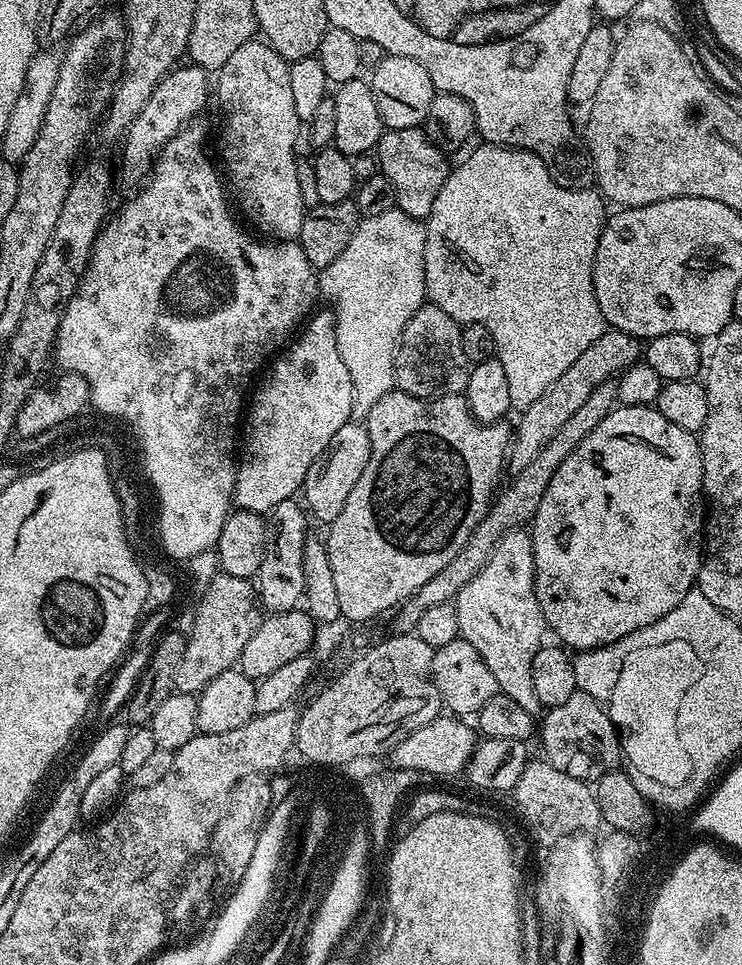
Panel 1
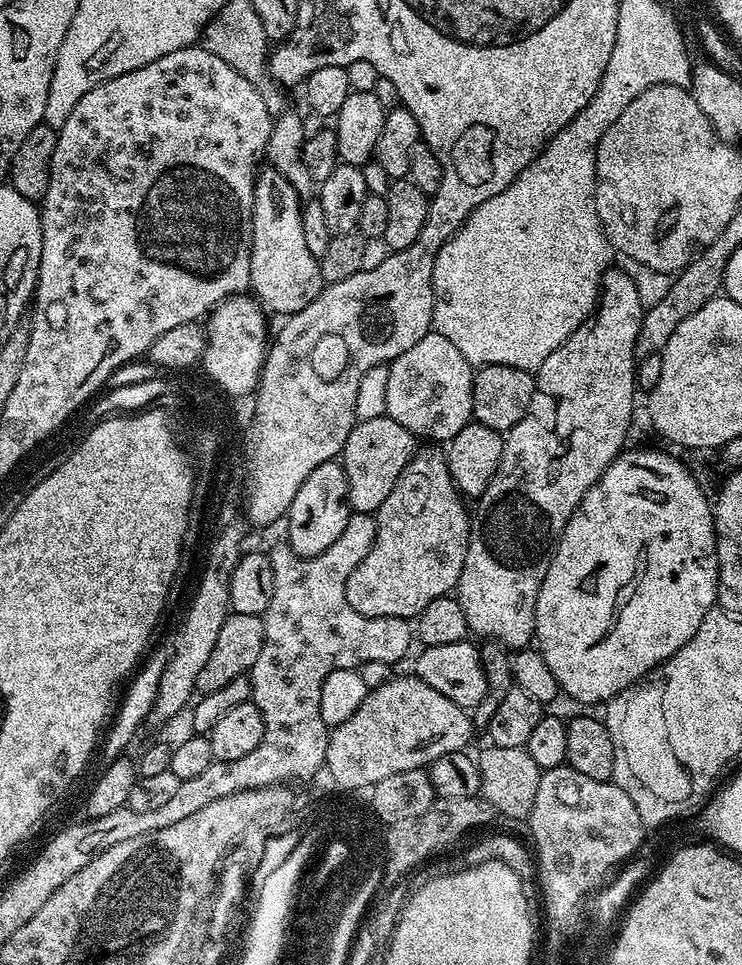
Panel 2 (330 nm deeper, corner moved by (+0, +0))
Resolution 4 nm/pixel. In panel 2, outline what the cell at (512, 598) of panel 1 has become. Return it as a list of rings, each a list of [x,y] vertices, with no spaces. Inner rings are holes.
[[[610,266],[604,271],[596,311],[534,373],[537,393],[552,403],[548,416],[540,416],[539,407],[533,406],[514,427],[508,429],[498,470],[475,501],[476,512],[474,508],[458,599],[466,613],[469,633],[476,635],[477,632],[480,638],[497,640],[509,650],[526,648],[533,643],[538,590],[542,586],[542,578],[546,578],[548,563],[552,561],[552,549],[556,547],[566,522],[570,522],[570,514],[574,514],[578,502],[582,502],[586,490],[598,482],[606,466],[610,466],[610,462],[614,462],[614,458],[626,448],[624,439],[628,436],[632,407],[638,397],[636,343],[646,311],[646,300],[640,297],[635,278],[616,267]]]

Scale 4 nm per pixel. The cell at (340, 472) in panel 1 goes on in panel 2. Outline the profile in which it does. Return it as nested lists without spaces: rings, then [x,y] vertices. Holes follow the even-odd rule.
[[[387,415],[357,422],[346,438],[342,453],[349,509],[352,512],[377,512],[382,502],[390,498],[390,490],[394,490],[417,447],[417,437]]]

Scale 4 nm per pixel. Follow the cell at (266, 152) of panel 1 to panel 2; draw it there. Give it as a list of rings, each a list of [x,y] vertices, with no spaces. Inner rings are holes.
[[[265,168],[265,172],[263,169],[257,175],[256,201],[252,207],[251,291],[269,313],[277,312],[280,318],[287,318],[302,310],[302,306],[310,306],[310,302],[314,302],[324,289],[325,282],[320,273],[319,259],[310,254],[305,243],[302,197],[275,168]]]

